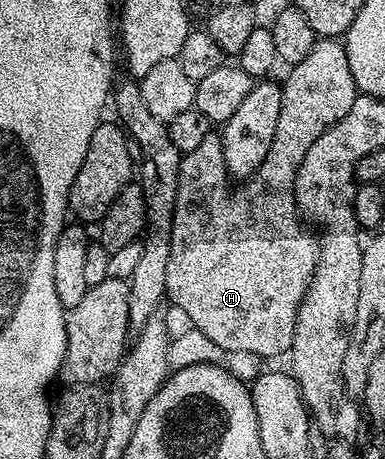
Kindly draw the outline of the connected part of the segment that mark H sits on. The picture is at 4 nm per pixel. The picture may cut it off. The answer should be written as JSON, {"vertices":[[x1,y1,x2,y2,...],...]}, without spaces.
{"vertices":[[317,39,316,44,310,50,310,54,306,54,306,58,302,58,302,62,291,65,287,71,288,77,282,80,284,90,282,94,282,114,278,114,278,130,274,130,274,142,270,142,270,150,262,162,262,166,258,166,258,170,254,175,243,181,241,188,244,189,240,192,240,200,228,200,227,184,230,184,230,177,228,169,224,167,219,159,210,161,204,168,205,146,198,146,192,152,183,153,180,162,180,173,178,174,178,198,174,206,174,230,170,234,170,263,166,265,167,299,170,302,172,299,173,306,188,319,187,323,191,327,202,330,202,334,206,334,206,338,210,338,210,342,222,346,222,350,246,350,248,354,254,354,261,358,280,356,283,352,285,355,291,349,300,303,306,294,308,284,312,281,312,275,316,269,316,259,320,253,319,239,307,232,309,229,302,223,300,212,296,209,294,182,298,174,298,166,302,166,302,158,306,154,306,150,310,150,310,146,314,146,314,142,318,142,318,138,322,138,324,131,330,126,334,126,334,122,338,122,338,118,342,118,347,114,350,106,354,106,358,95,354,74,350,74,350,58,346,58,346,50,339,39]]}

